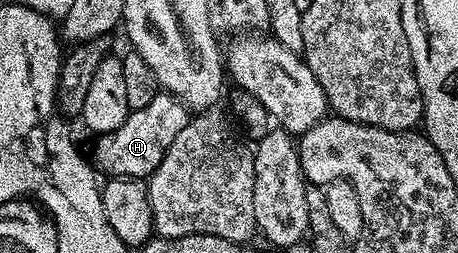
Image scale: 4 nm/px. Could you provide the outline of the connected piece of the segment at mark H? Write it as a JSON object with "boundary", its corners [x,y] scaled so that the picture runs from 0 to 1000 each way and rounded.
{"boundary":[[[347,368],[332,383],[314,431],[286,439],[282,462],[253,510],[234,534],[212,538],[203,557],[205,613],[201,644],[225,696],[253,708],[308,708],[325,700],[376,573],[384,534],[402,510],[417,466],[417,443],[395,391],[369,368]]]}

